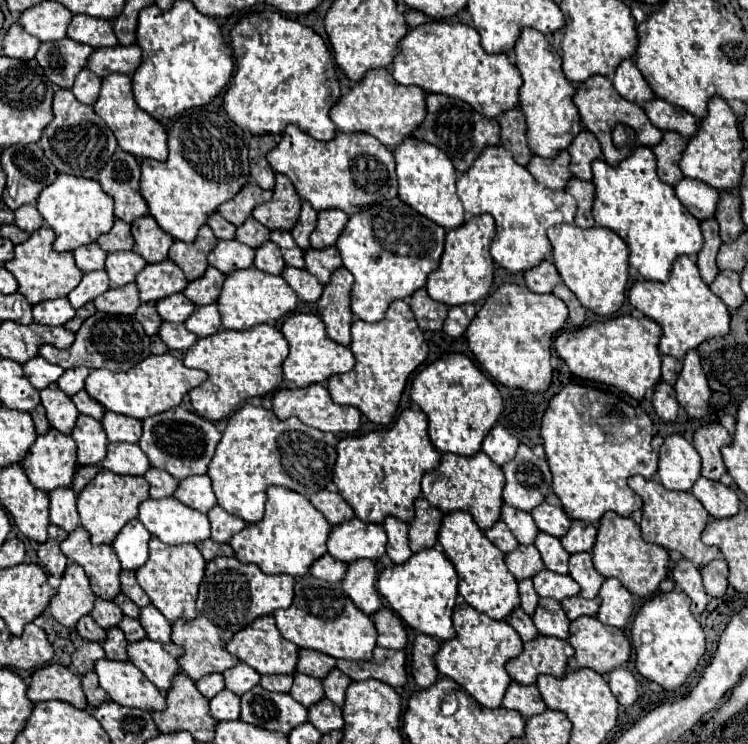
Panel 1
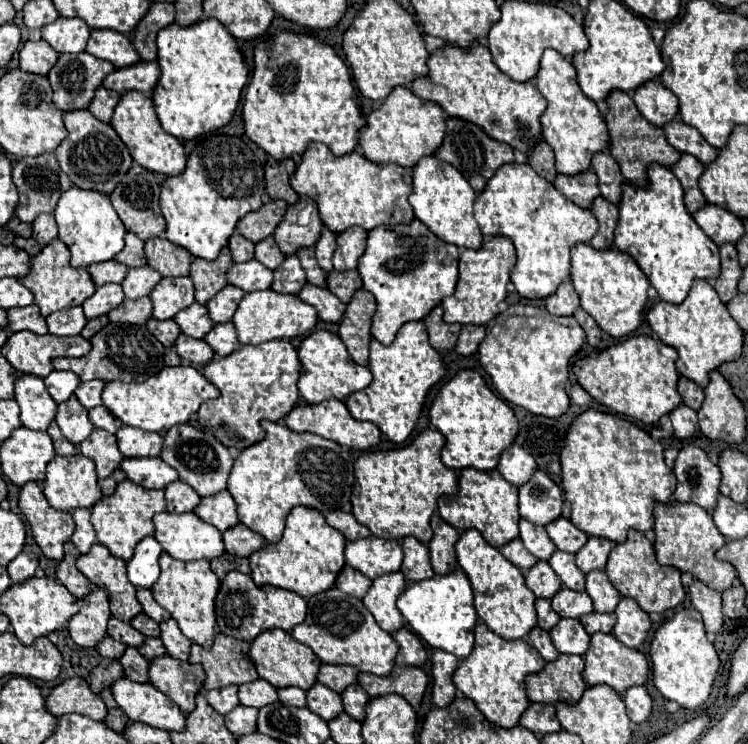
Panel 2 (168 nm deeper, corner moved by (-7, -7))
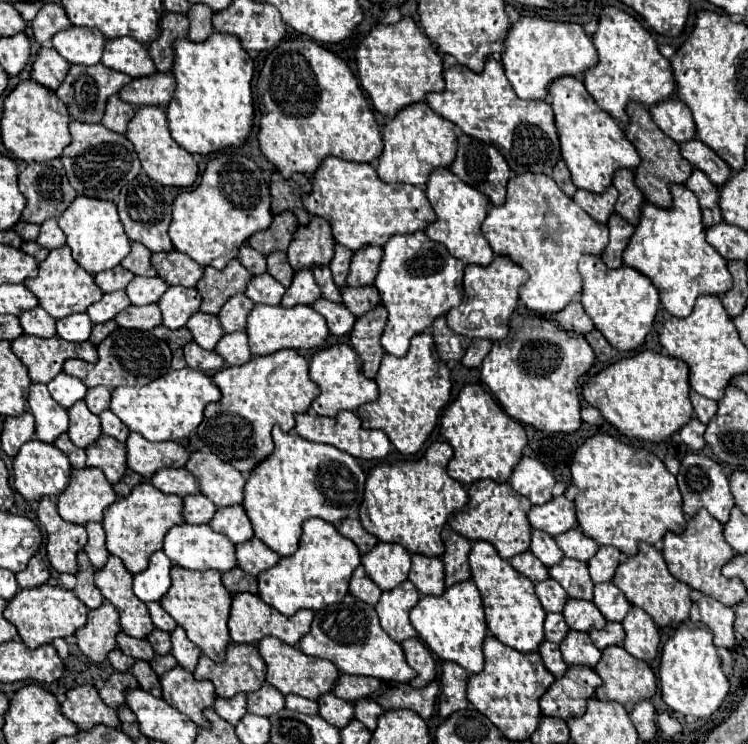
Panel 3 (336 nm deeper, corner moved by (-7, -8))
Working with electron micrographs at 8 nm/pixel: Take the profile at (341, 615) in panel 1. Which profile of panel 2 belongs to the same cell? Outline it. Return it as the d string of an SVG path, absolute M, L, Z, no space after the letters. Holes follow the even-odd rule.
M331 588L327 592L321 592L319 596L309 598L307 604L307 618L303 620L303 624L293 628L291 636L297 642L309 646L323 664L349 664L359 668L361 672L369 672L375 676L391 674L399 646L395 644L391 634L379 628L379 624L359 598Z

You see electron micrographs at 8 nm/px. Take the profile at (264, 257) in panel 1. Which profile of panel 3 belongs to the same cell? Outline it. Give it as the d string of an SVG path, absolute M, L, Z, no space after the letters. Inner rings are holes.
M299 269L293 275L291 285L287 287L281 305L293 307L293 305L311 305L315 299L319 299L319 285L313 279L313 273L309 269Z

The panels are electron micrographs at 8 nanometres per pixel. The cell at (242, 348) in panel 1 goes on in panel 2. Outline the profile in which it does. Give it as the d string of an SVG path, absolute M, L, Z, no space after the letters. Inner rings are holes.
M271 340L259 346L241 346L241 350L221 358L211 360L203 368L205 378L221 390L221 396L203 402L197 420L201 428L227 448L245 450L265 438L261 420L277 422L285 418L291 408L299 402L297 380L301 376L301 362L297 350L289 340Z

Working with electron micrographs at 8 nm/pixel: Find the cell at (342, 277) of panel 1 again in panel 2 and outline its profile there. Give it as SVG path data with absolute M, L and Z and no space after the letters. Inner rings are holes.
M367 290L355 292L353 300L347 304L347 312L339 322L339 338L349 350L349 356L367 366L369 342L371 342L371 316L375 314L375 298Z

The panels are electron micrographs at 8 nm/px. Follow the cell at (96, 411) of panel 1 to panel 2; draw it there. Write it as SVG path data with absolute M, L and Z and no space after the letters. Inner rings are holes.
M105 406L91 408L91 410L89 410L89 418L91 418L91 422L93 422L97 428L107 430L107 432L111 432L111 434L115 434L115 432L123 426L123 422L119 422Z

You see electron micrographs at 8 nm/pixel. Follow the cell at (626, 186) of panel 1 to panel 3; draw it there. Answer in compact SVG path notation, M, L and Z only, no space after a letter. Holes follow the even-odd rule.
M669 185L673 205L669 209L645 203L639 223L623 251L627 267L645 273L659 291L663 307L675 317L687 317L699 295L723 295L731 289L727 261L705 239L701 209L695 195L685 185Z

